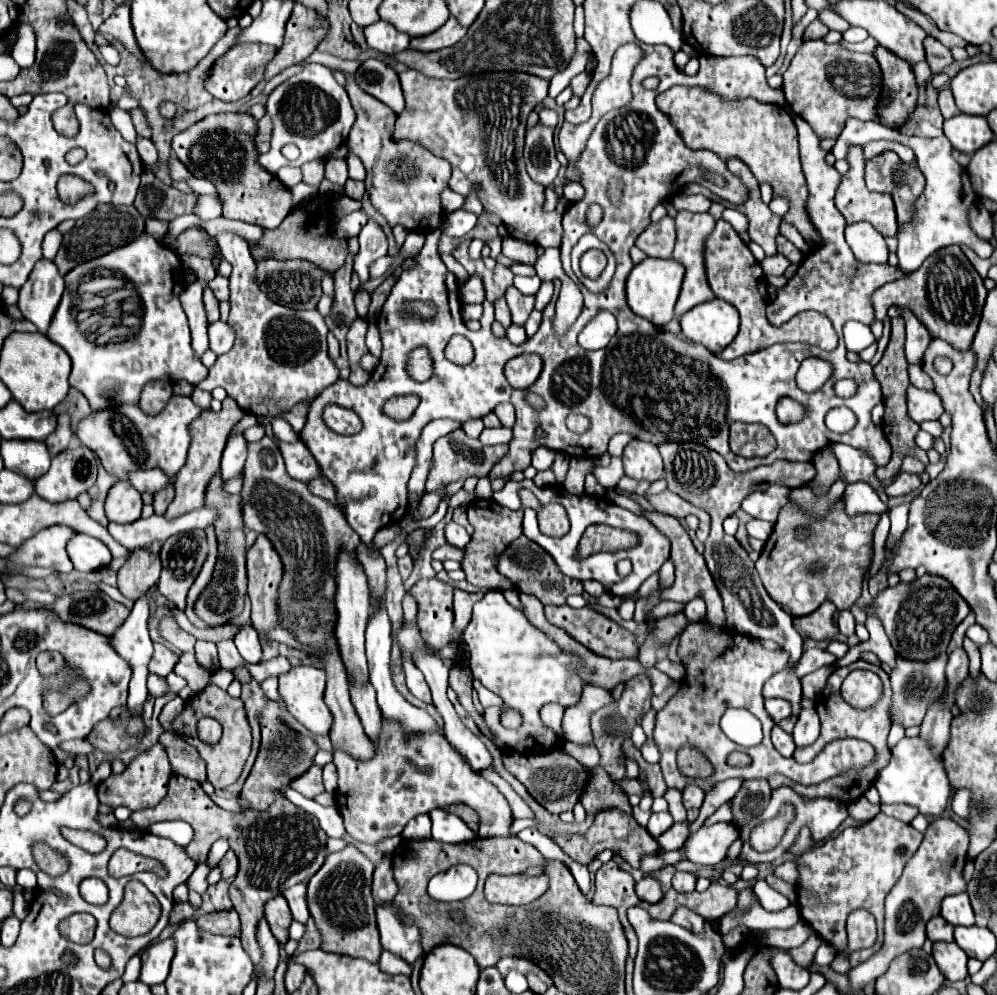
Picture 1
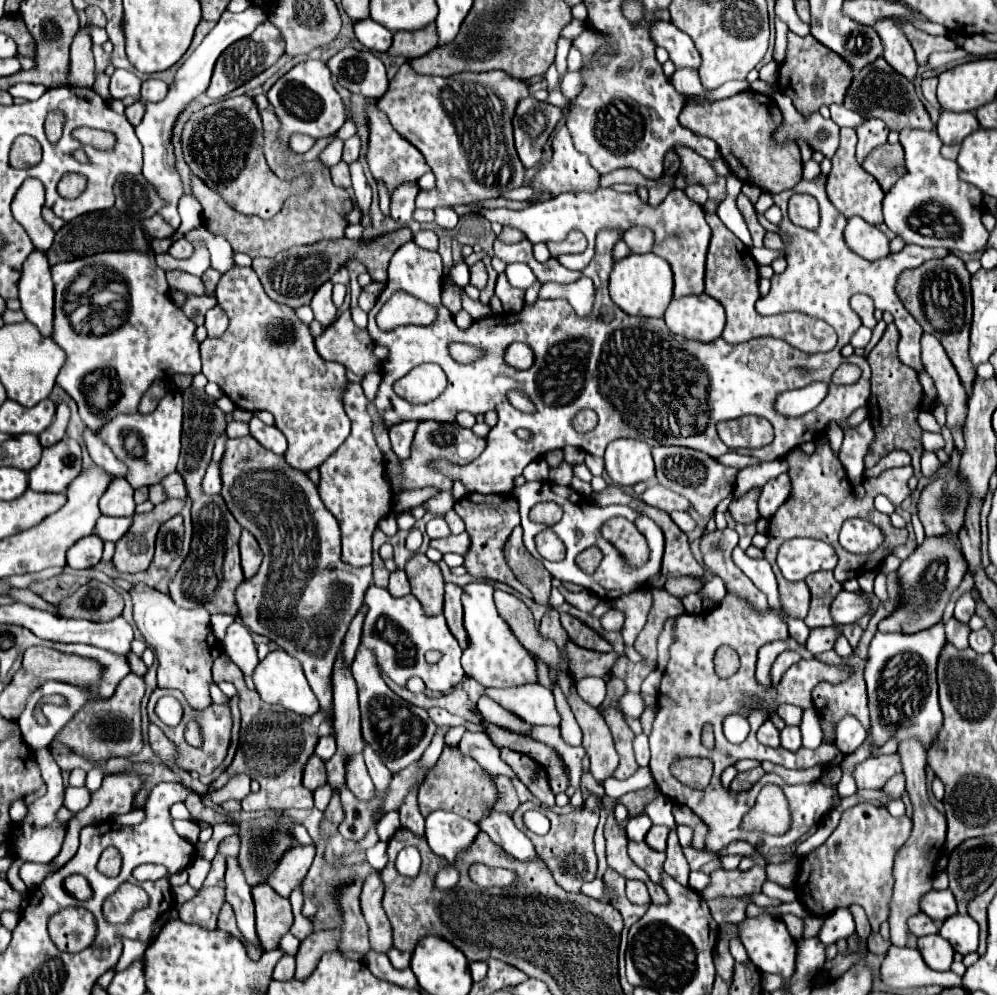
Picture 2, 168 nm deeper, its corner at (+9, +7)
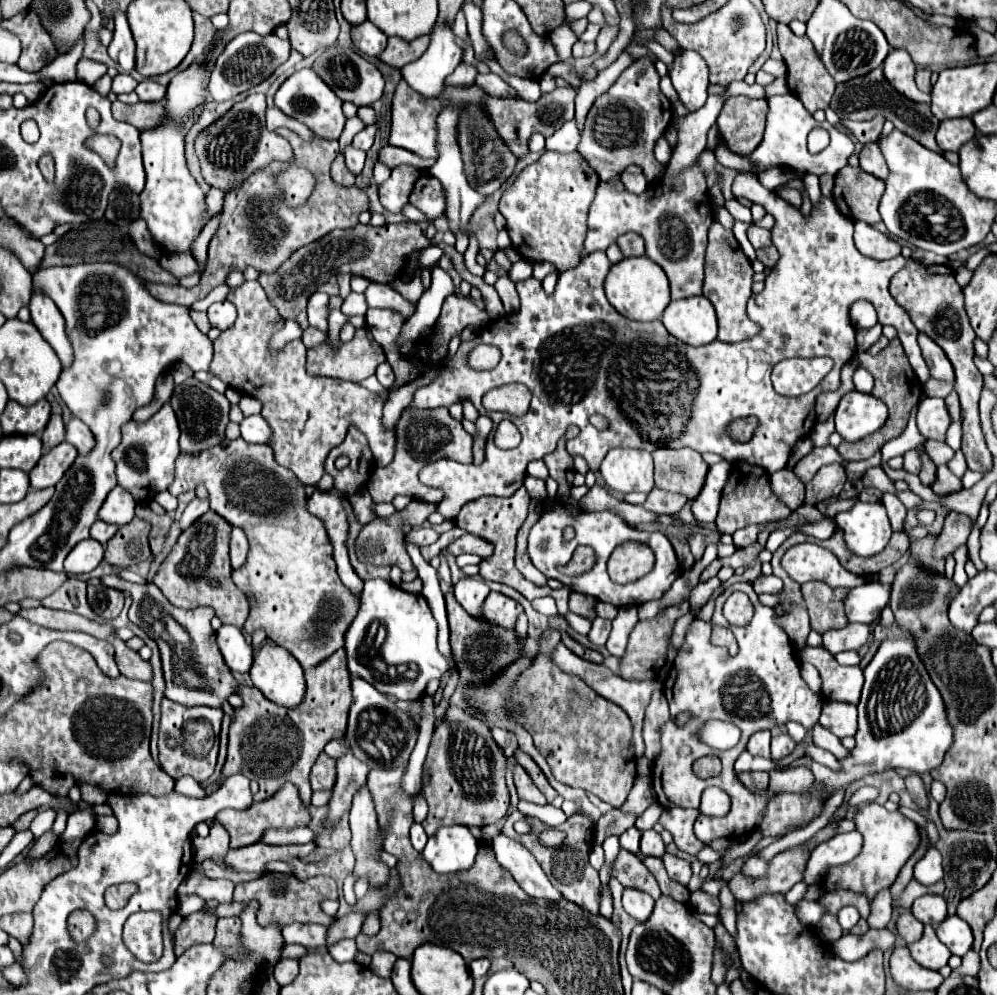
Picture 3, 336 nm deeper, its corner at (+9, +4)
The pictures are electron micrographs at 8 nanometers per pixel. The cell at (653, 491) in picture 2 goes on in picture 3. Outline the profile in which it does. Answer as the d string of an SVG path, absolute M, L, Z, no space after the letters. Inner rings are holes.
M653 489L649 495L647 495L647 501L643 503L643 507L647 511L653 511L657 515L665 513L665 515L677 515L679 509L687 503L687 497L685 495L677 495L677 493L667 493L667 491L661 491L661 489Z

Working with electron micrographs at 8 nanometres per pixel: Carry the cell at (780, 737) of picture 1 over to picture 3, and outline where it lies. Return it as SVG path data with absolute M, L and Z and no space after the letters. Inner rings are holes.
M757 731L755 735L751 735L751 739L749 739L749 743L747 743L747 751L749 751L751 755L771 757L769 741L771 741L771 733L769 733L769 731Z

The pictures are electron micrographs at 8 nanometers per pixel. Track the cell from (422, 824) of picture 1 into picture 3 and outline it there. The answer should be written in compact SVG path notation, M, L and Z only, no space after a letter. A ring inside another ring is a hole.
M413 823L413 827L411 827L411 843L413 843L415 851L423 851L423 847L427 843L427 833L423 831L423 827L419 823Z

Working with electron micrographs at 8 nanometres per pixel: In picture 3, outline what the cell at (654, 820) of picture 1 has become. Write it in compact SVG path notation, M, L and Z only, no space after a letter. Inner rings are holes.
M629 827L629 829L619 837L621 849L639 855L639 839L641 839L641 831L635 829L635 827Z

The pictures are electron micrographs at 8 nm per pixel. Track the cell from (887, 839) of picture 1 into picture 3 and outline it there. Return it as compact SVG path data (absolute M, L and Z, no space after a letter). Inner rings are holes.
M877 803L863 805L855 817L855 823L857 823L857 831L865 839L863 849L851 863L831 869L823 881L823 887L825 887L825 891L849 889L849 891L857 891L857 893L867 893L869 899L873 899L877 895L877 891L887 889L895 883L901 867L907 863L907 859L919 847L919 829L911 819L903 817L899 811L889 813L885 807L881 807Z

